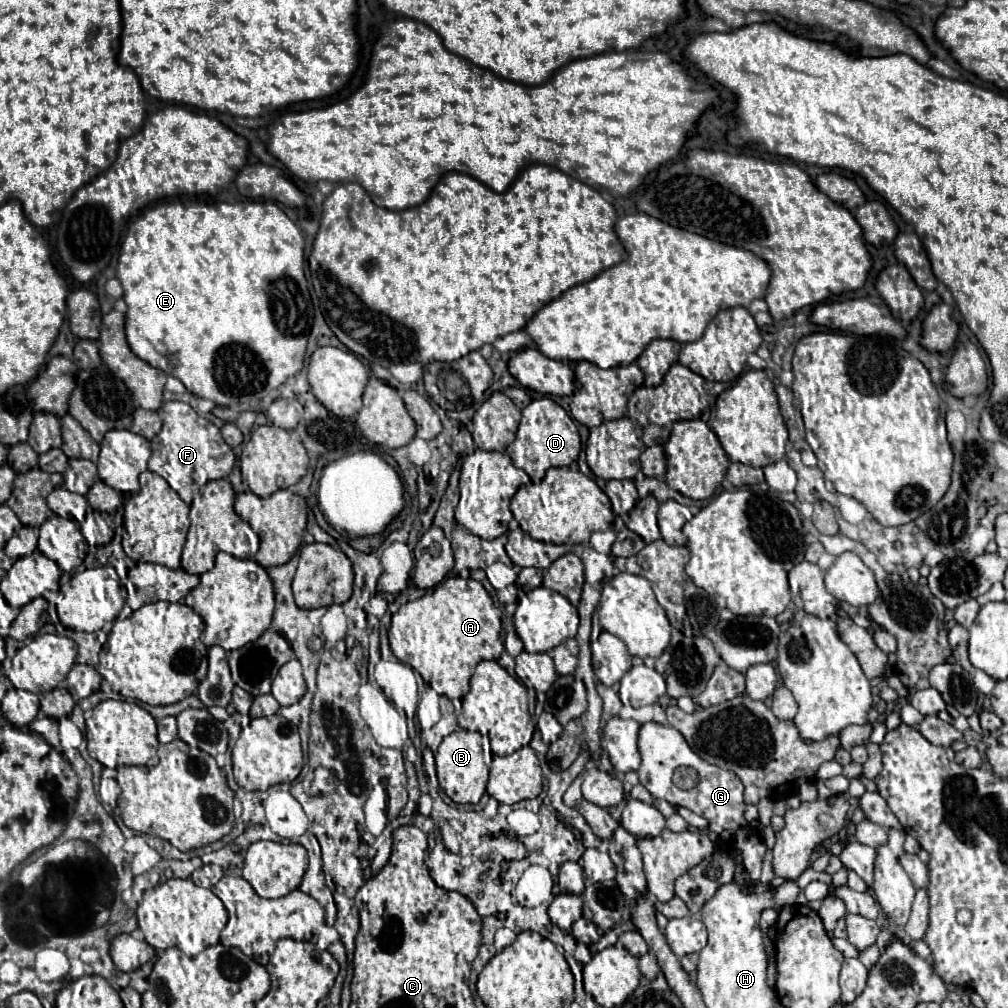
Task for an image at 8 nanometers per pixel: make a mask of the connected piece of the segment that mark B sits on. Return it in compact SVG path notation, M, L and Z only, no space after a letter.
M484 728L484 732L456 730L450 736L446 736L436 752L438 782L440 782L440 788L444 790L444 794L456 804L478 804L478 800L486 792L489 769L494 756L498 755L494 755L490 748L486 728Z

